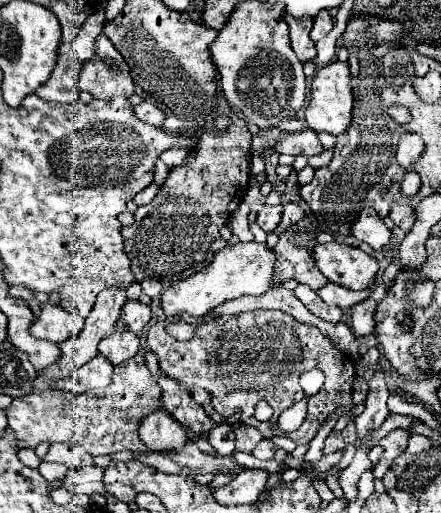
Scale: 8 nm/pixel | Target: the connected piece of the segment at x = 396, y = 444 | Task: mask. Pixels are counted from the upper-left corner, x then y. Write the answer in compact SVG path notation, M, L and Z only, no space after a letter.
M393 430L385 438L381 438L379 444L383 448L383 458L373 467L373 475L376 479L382 480L383 474L391 468L393 460L407 448L409 438L411 438L409 430Z

